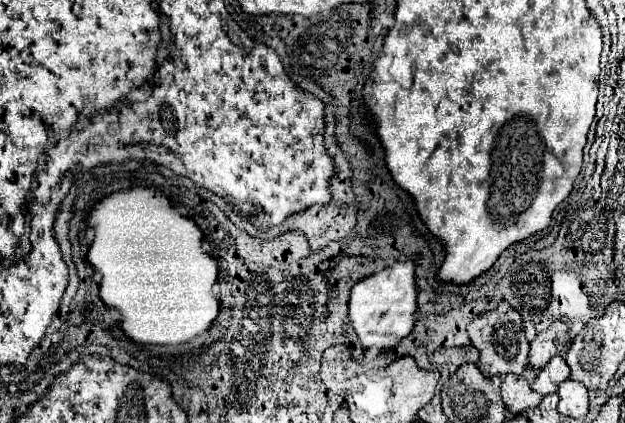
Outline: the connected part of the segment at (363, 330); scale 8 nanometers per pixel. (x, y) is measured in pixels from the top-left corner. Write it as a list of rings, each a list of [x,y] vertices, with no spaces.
[[[414,260],[394,262],[382,272],[372,274],[352,286],[348,300],[348,320],[358,336],[358,344],[364,350],[380,348],[382,352],[392,352],[400,344],[400,340],[412,332],[414,314],[418,310],[414,266]]]

